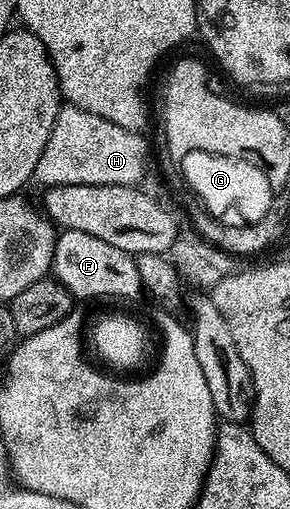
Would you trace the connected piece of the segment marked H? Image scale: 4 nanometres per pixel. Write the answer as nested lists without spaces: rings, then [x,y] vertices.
[[[66,104],[60,108],[49,143],[45,145],[41,158],[37,161],[37,167],[34,168],[34,180],[46,188],[65,185],[138,186],[147,163],[147,143],[142,137],[143,135],[136,130],[118,127],[107,119],[93,115],[92,112]]]

